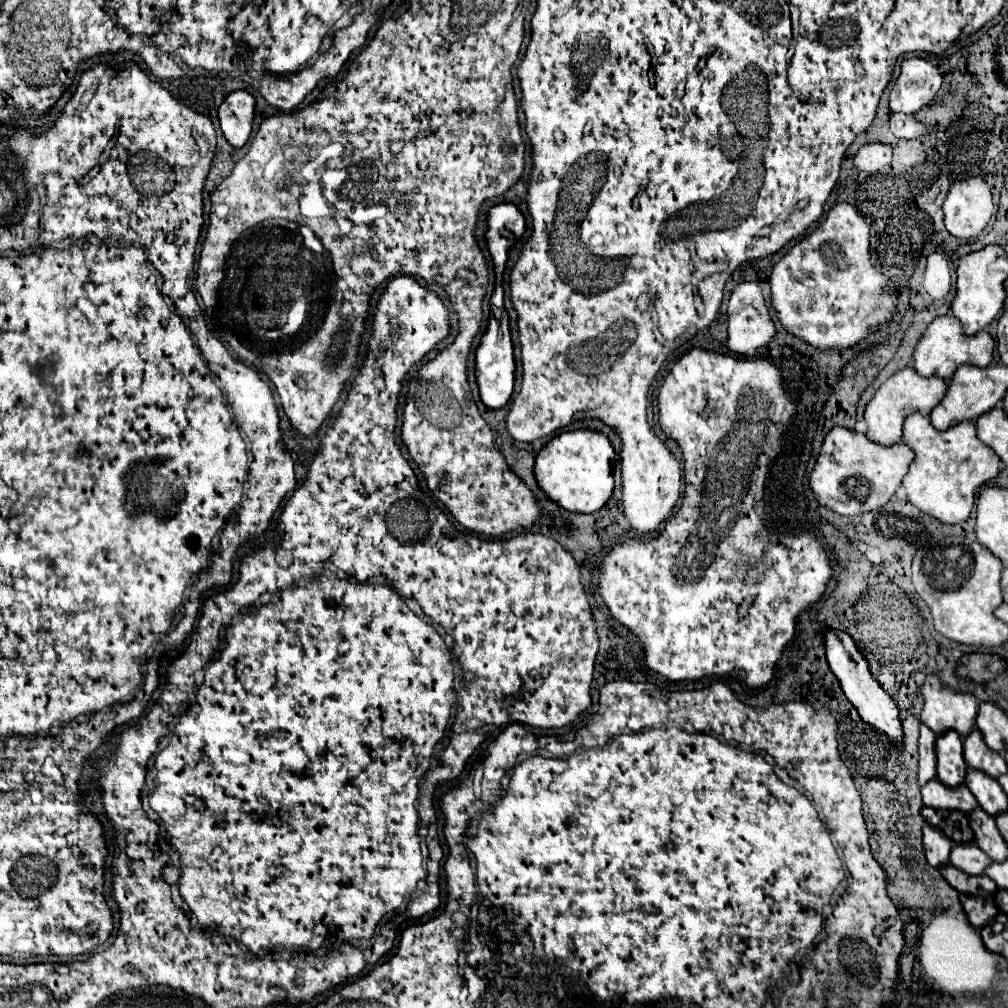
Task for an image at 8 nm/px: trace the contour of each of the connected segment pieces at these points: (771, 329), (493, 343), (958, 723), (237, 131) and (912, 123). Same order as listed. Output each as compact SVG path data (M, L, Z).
M742 282L738 284L728 300L728 340L726 348L732 354L756 354L758 348L766 348L770 340L776 336L776 326L770 318L770 308L766 306L762 288L756 282Z
M507 312L496 318L493 313L488 319L488 330L482 336L482 342L476 350L476 378L478 378L478 388L480 388L480 398L488 408L502 408L508 404L514 392L514 346L512 346L512 336L510 336L509 316Z
M928 676L922 686L922 696L924 696L922 722L936 736L954 730L962 738L966 738L974 730L978 702L972 694L958 694L942 686L936 676Z
M236 90L228 94L218 108L218 118L226 140L232 146L242 148L252 132L254 96L246 90Z
M890 114L890 130L898 138L920 138L922 134L930 132L930 128L922 126L912 116L900 116L900 114Z

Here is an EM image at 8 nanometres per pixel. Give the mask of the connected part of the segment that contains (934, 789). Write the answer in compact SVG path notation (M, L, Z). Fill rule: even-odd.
M930 780L922 788L922 798L924 798L924 806L934 810L958 810L970 814L972 810L978 808L976 798L972 796L972 792L968 792L966 786L944 788L940 780Z

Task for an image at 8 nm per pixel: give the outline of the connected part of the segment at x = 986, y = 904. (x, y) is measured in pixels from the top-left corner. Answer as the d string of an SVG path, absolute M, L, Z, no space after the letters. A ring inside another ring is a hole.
M960 896L966 916L974 928L982 928L992 920L1000 910L994 900L972 900L972 896Z

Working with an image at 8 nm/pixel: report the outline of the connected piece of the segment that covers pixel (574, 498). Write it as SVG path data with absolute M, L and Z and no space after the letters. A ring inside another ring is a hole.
M572 430L552 438L536 456L534 474L540 488L558 506L570 512L598 512L614 492L612 464L616 462L616 450L610 438L598 430Z

